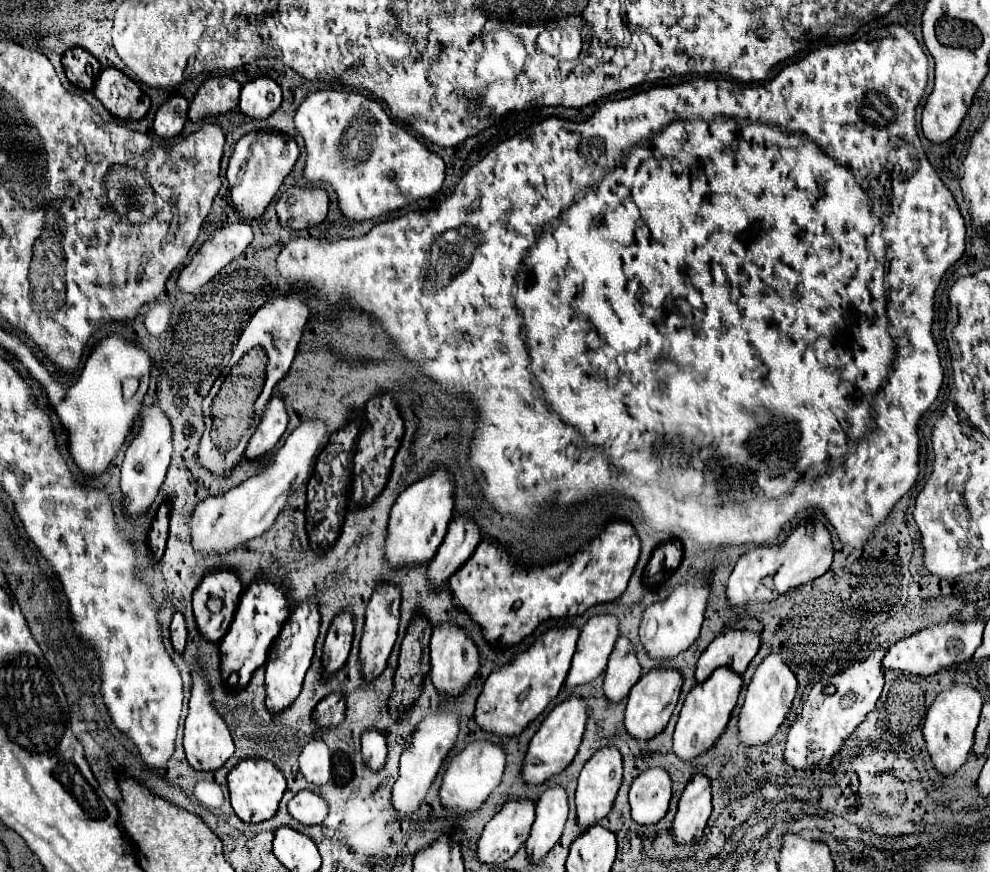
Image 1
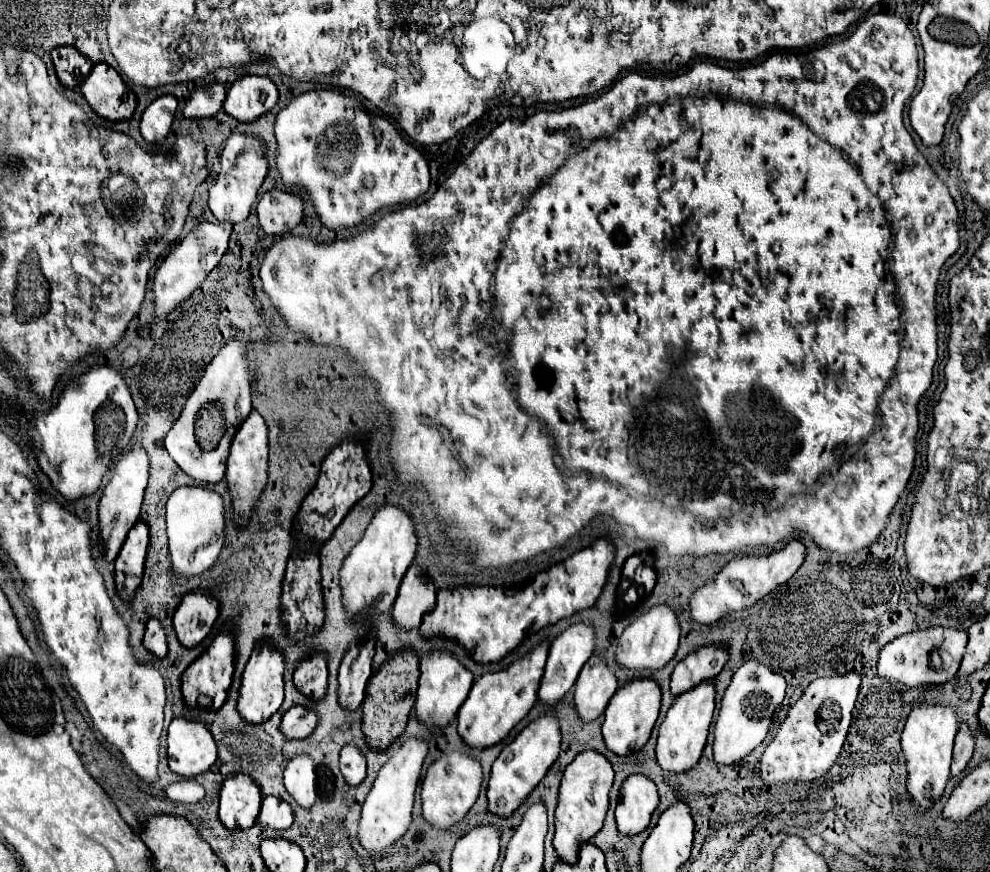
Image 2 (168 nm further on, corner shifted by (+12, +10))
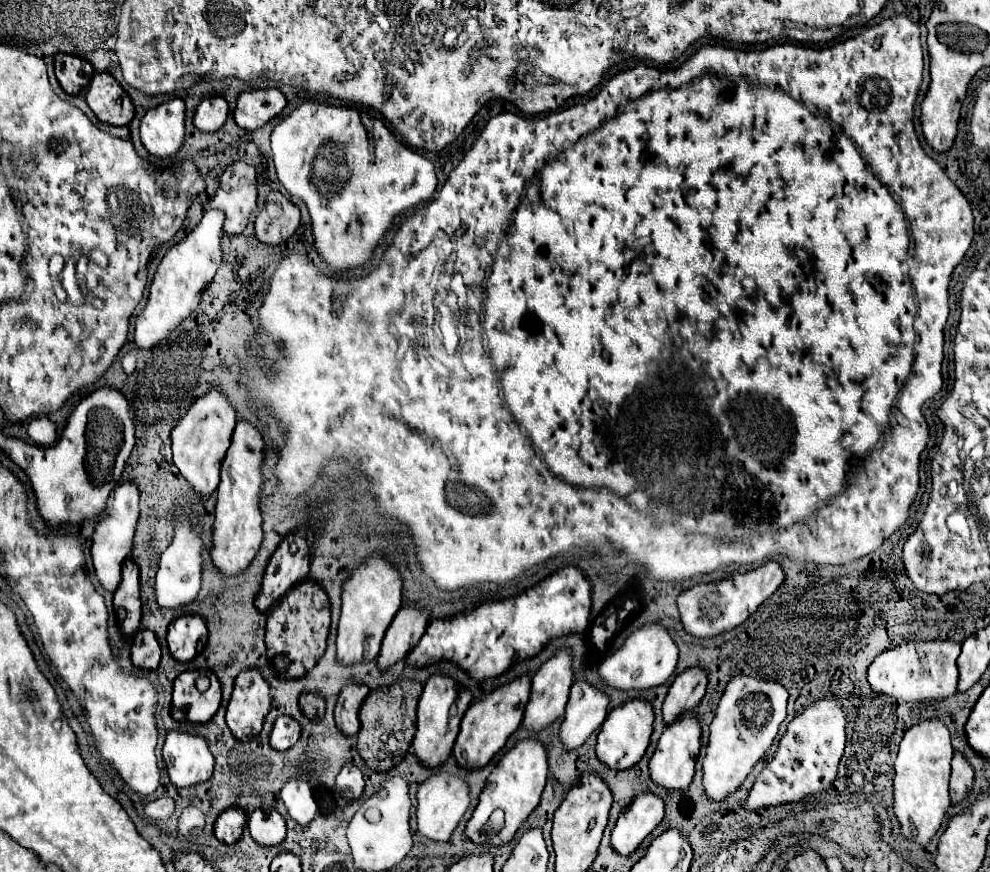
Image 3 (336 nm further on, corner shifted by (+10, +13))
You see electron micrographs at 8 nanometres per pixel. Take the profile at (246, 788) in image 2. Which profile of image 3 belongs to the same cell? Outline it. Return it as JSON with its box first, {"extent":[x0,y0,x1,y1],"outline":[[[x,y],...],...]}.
{"extent":[213,809,247,845],"outline":[[[227,809],[217,817],[213,833],[219,841],[231,845],[231,843],[239,841],[245,823],[247,823],[247,815],[241,809]]]}

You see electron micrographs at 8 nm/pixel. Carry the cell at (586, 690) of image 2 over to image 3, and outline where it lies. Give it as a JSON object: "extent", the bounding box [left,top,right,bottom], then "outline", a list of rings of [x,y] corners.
{"extent":[559,681,609,751],"outline":[[[577,681],[571,687],[571,695],[565,707],[565,719],[559,729],[565,751],[581,747],[587,737],[597,731],[607,717],[609,697],[593,689],[585,681]]]}

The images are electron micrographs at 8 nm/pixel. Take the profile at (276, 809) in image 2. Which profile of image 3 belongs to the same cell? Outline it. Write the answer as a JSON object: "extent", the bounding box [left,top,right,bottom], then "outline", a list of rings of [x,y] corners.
{"extent":[249,809,285,847],"outline":[[[257,809],[249,821],[249,835],[261,847],[279,845],[285,839],[285,819],[275,809]]]}

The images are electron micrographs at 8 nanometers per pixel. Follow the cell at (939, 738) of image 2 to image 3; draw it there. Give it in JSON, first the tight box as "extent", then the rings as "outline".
{"extent":[893,721,951,847],"outline":[[[923,721],[905,731],[895,759],[893,775],[893,811],[901,825],[901,835],[925,847],[939,831],[951,805],[949,771],[951,771],[951,735],[941,721]]]}

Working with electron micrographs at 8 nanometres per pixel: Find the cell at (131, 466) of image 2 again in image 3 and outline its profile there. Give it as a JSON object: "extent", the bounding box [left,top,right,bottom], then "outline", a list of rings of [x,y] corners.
{"extent":[91,481,139,593],"outline":[[[123,481],[113,491],[111,505],[107,507],[107,513],[101,515],[99,521],[97,521],[97,527],[95,527],[95,533],[93,533],[93,547],[91,547],[95,575],[101,583],[101,587],[107,589],[109,593],[115,593],[115,589],[121,583],[121,567],[131,553],[137,519],[139,519],[139,489],[133,481]]]}

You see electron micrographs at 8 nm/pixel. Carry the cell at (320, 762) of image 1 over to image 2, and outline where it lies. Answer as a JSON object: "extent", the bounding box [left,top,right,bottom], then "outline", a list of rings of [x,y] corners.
{"extent":[283,754,317,808],"outline":[[[297,754],[293,760],[289,760],[283,782],[287,792],[297,800],[299,806],[309,808],[317,798],[317,774],[315,774],[315,762],[309,754]]]}

